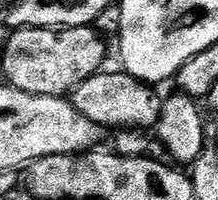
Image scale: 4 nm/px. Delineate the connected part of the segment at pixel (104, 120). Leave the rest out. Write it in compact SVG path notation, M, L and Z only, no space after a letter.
M101 70L90 78L80 81L70 93L72 104L79 112L86 114L90 122L108 130L114 126L120 130L148 130L155 125L160 113L159 95L155 96L153 89L142 80L136 80L123 70L108 72Z

